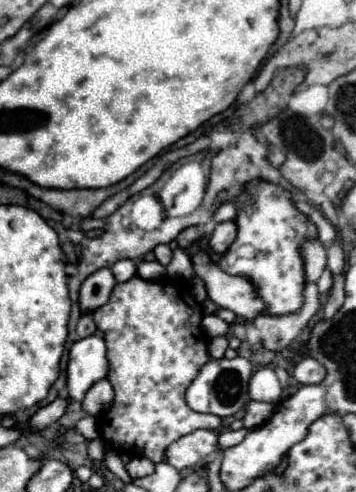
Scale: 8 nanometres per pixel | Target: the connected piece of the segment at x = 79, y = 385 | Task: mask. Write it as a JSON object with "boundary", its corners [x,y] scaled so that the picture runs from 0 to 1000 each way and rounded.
{"boundary":[[[275,681],[242,685],[213,693],[197,705],[197,734],[191,734],[191,774],[185,791],[197,811],[230,815],[242,795],[303,758],[303,730],[298,730],[298,701],[292,689]]]}

